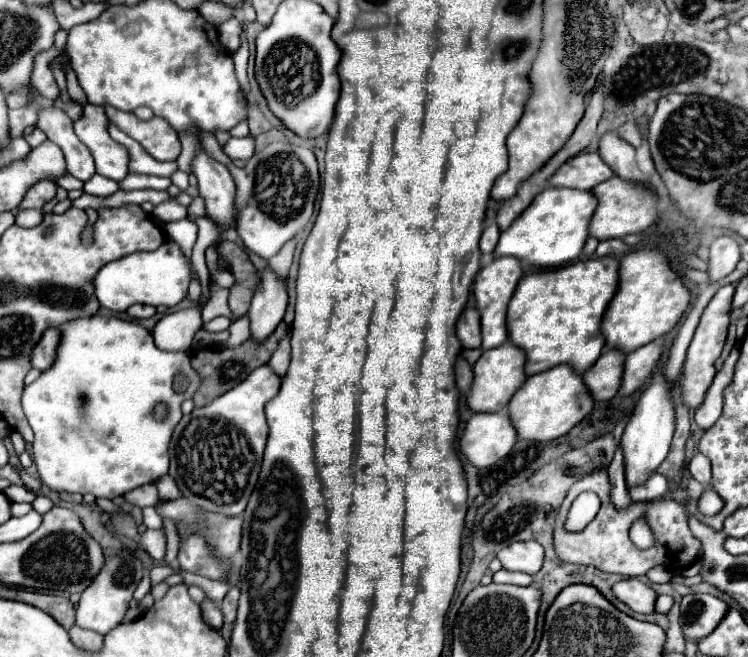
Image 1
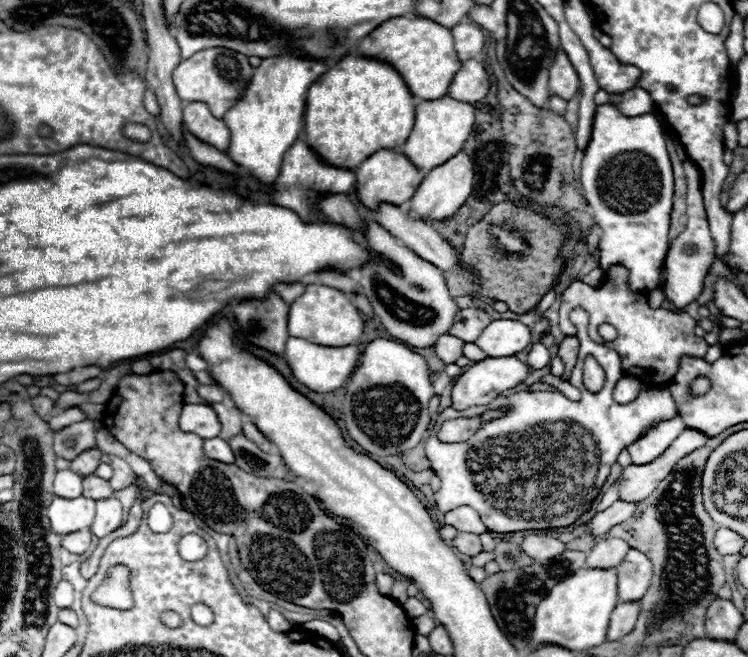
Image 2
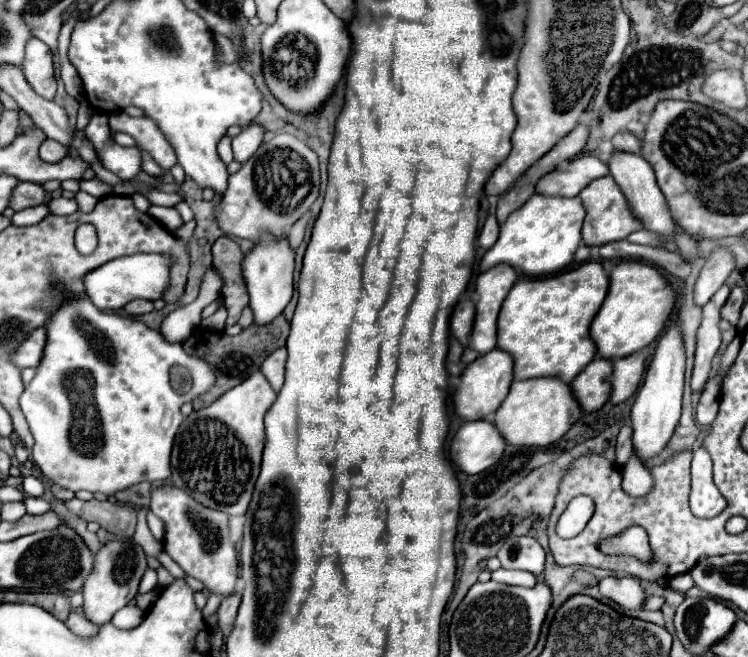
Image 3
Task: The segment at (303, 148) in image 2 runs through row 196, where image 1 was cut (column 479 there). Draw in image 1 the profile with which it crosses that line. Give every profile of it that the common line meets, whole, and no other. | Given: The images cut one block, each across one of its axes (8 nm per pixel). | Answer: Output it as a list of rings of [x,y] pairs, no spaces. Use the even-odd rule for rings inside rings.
[[[500,256],[500,260],[492,260],[490,264],[486,264],[476,280],[474,280],[474,298],[482,316],[482,348],[496,348],[500,344],[504,344],[508,340],[508,326],[506,326],[506,310],[508,310],[508,302],[516,290],[516,284],[522,276],[522,266],[518,260],[512,260],[510,256]]]

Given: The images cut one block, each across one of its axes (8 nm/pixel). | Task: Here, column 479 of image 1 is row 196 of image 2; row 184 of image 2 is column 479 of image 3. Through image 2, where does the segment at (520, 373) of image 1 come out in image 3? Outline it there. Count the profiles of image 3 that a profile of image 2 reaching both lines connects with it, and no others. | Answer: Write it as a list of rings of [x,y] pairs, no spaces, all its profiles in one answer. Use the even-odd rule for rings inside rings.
[[[494,348],[488,354],[478,356],[472,364],[468,364],[468,368],[464,370],[464,374],[460,378],[460,386],[454,392],[456,414],[464,420],[492,418],[496,414],[496,410],[500,408],[500,404],[504,402],[504,398],[508,396],[512,378],[514,378],[514,360],[508,352]]]

